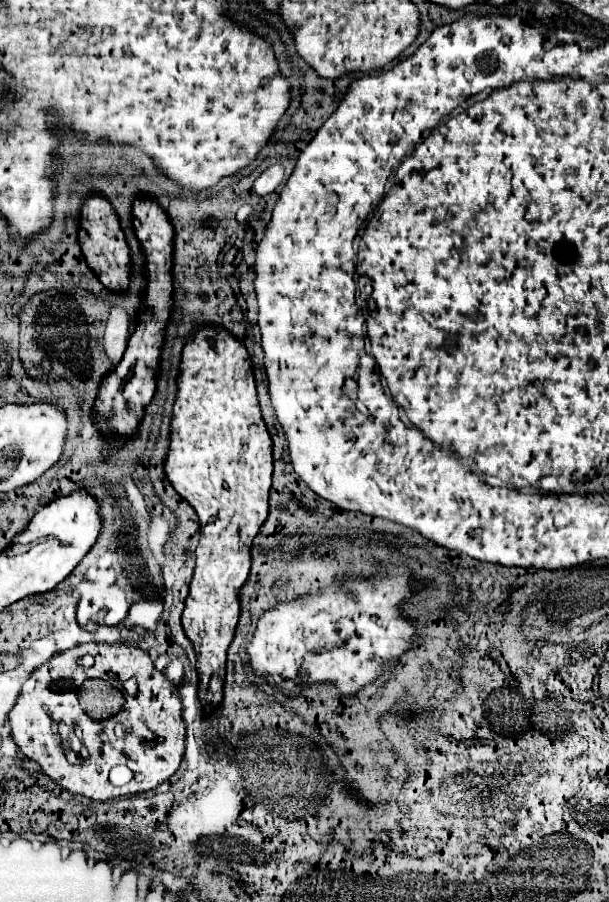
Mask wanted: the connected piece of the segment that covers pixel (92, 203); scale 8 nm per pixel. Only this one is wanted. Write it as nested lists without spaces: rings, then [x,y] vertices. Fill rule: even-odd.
[[[92,194],[84,200],[78,240],[82,246],[84,258],[86,258],[88,266],[94,270],[94,274],[98,276],[98,280],[112,292],[126,292],[130,286],[130,272],[132,272],[130,248],[128,248],[124,232],[120,228],[118,216],[114,214],[112,206],[108,204],[108,200],[104,196]]]

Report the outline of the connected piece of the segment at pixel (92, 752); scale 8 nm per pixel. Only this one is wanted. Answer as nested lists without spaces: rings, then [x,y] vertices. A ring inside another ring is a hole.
[[[122,642],[122,644],[80,644],[74,646],[62,654],[52,656],[46,664],[36,668],[24,682],[22,692],[18,702],[8,714],[8,724],[10,724],[10,736],[16,742],[18,750],[24,754],[26,760],[32,760],[40,766],[42,774],[46,774],[50,780],[54,780],[62,790],[68,790],[74,796],[86,796],[90,800],[110,800],[118,796],[132,796],[140,794],[146,790],[156,788],[158,784],[166,782],[180,766],[182,756],[184,756],[184,738],[186,738],[186,728],[182,722],[182,708],[180,708],[180,698],[174,694],[172,684],[168,684],[166,676],[162,672],[154,670],[154,664],[150,664],[150,654],[142,652],[138,646]],[[82,654],[92,654],[94,656],[94,666],[92,668],[82,668],[76,664],[76,660]],[[86,678],[102,678],[108,680],[116,690],[124,694],[124,704],[116,716],[110,716],[106,720],[92,720],[78,704],[78,688]],[[130,678],[136,678],[136,692],[128,692],[122,684]],[[104,740],[104,750],[102,754],[96,754],[96,750],[102,746]],[[66,750],[74,750],[78,762],[70,764],[66,760]],[[124,764],[134,772],[134,778],[124,784],[124,786],[114,786],[108,780],[108,774],[114,766]]]

